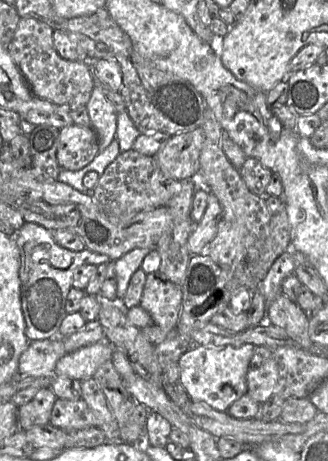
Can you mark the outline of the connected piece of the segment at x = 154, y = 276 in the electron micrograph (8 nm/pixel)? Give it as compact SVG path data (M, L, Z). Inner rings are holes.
M158 272L149 273L139 306L150 314L153 325L172 330L182 308L182 287L162 278Z

